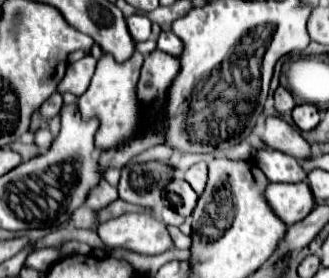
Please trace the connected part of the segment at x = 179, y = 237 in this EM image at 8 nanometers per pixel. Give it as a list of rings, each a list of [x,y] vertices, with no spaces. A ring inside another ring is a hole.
[[[169,227],[169,233],[171,233],[177,249],[189,249],[191,247],[191,237],[189,235],[183,235],[177,227]]]

